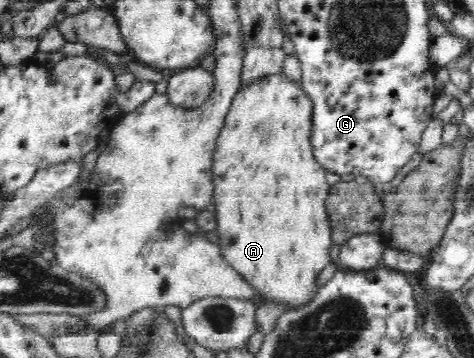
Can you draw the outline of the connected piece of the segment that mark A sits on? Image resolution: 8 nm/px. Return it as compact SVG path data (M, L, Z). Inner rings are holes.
M282 72L256 78L249 81L242 81L237 93L231 101L231 108L226 115L223 127L218 135L218 142L213 156L214 195L214 216L218 218L218 237L222 256L260 293L261 302L281 302L291 308L307 302L314 296L317 290L315 281L319 272L331 263L329 247L332 244L330 221L326 212L326 197L330 192L330 185L327 184L326 174L328 173L319 161L315 159L314 147L312 144L312 127L315 113L315 103L307 96L299 81L287 78Z

